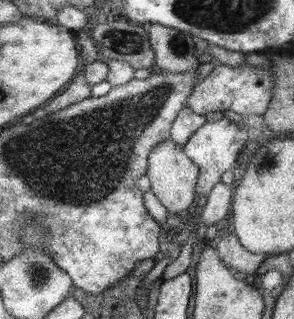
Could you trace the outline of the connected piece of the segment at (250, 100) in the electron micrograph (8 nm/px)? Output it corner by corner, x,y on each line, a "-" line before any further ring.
217,63
215,68
194,85
186,100
186,107
200,115
216,111
233,111
241,117
246,115
264,115
273,97
273,75
263,66
240,64
230,67

